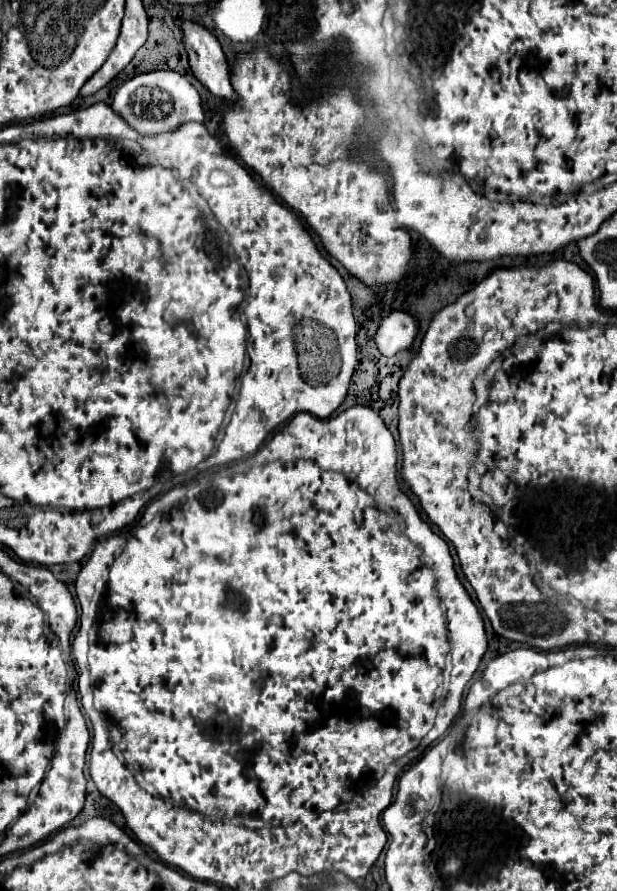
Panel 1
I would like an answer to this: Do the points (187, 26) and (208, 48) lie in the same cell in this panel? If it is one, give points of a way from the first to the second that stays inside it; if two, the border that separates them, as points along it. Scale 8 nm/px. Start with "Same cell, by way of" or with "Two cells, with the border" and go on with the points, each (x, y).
Same cell, by way of (206, 38)

